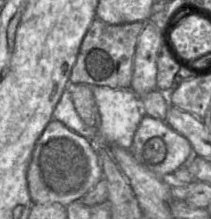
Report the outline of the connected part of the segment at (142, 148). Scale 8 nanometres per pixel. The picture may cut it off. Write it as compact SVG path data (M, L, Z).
M144 114L130 150L134 158L154 174L172 176L175 170L191 159L193 148L187 138L173 130L165 121Z

